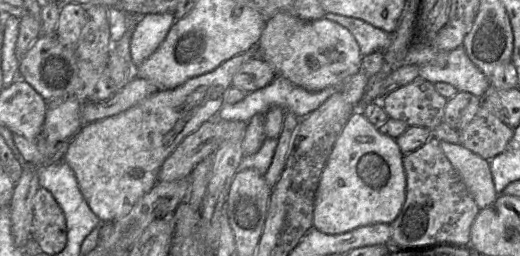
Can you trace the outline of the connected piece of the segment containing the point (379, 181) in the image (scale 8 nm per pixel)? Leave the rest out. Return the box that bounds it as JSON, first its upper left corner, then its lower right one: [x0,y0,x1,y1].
[313,110,406,235]

